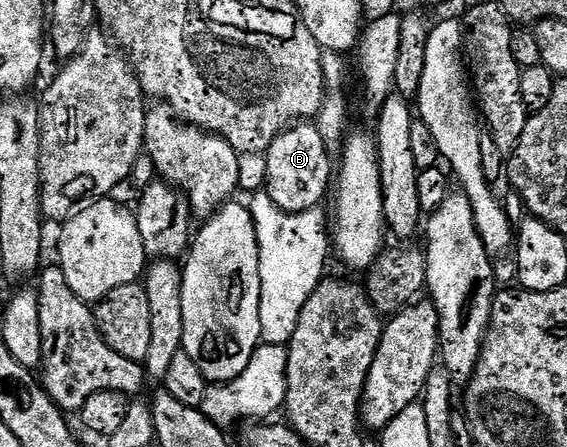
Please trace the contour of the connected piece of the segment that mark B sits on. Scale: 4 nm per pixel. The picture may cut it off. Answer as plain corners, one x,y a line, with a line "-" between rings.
299,121
280,132
264,152
266,174
264,194
281,211
295,215
301,211
312,211
319,206
322,198
327,198
326,178
331,178
332,163
326,156
328,144
322,140
317,126
310,121

